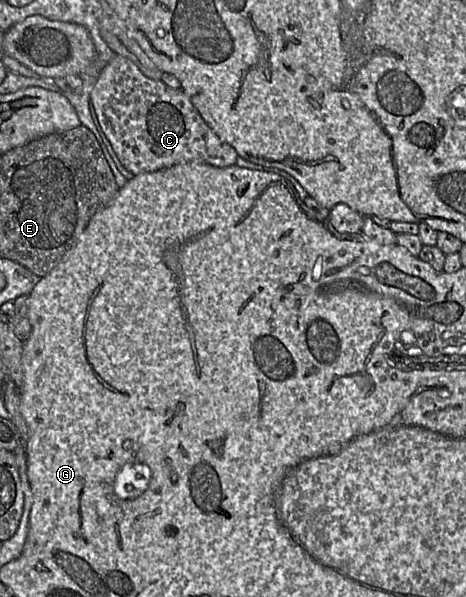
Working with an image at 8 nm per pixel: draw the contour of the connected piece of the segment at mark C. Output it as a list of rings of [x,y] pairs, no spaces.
[[[115,54],[102,69],[90,94],[90,101],[97,124],[118,161],[134,176],[188,162],[225,168],[234,165],[237,161],[236,150],[209,128],[181,89],[173,89],[161,80],[146,77],[132,61],[125,57]]]

